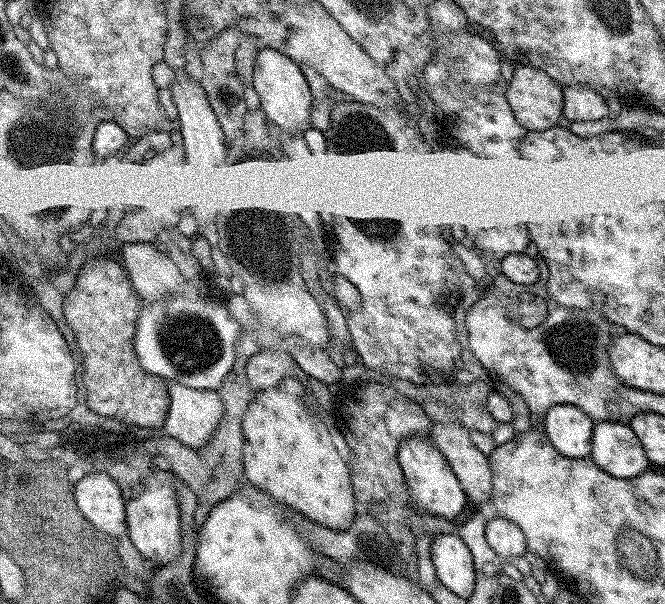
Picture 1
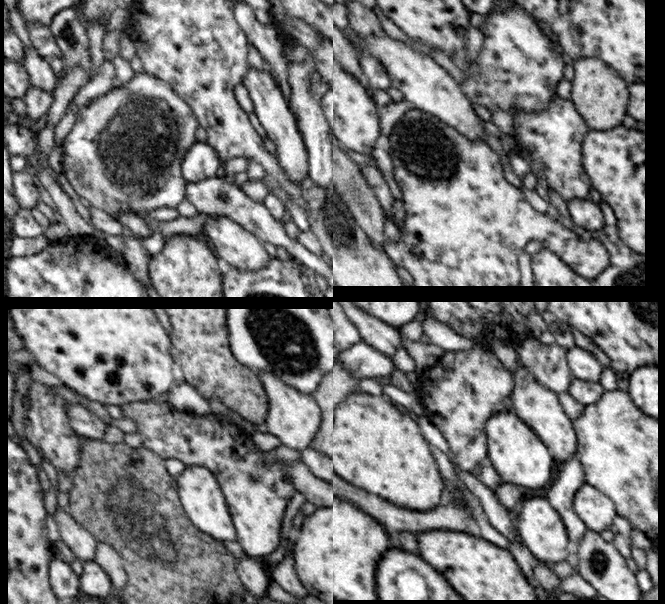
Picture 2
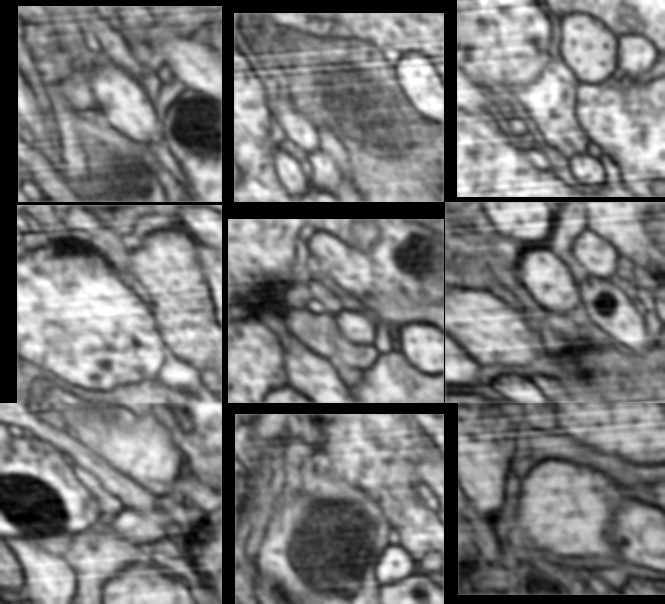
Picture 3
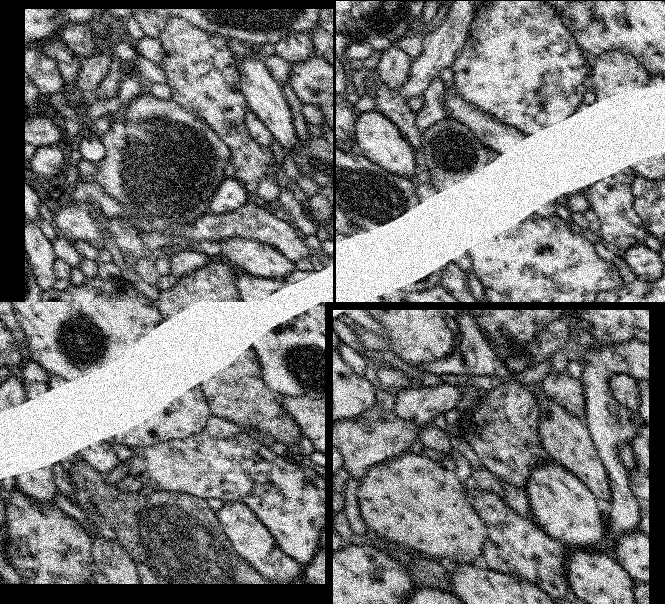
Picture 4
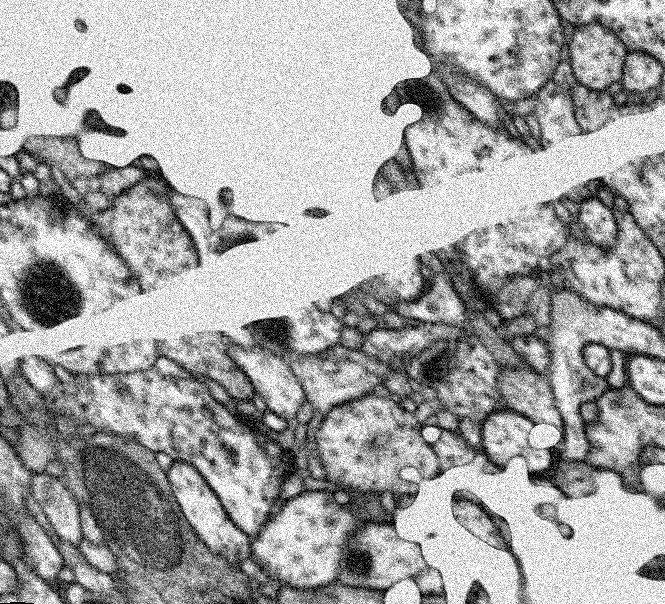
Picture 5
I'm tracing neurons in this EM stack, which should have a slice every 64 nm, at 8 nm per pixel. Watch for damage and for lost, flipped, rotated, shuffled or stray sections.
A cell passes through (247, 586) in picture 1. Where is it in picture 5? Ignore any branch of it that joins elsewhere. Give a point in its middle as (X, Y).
(303, 540)

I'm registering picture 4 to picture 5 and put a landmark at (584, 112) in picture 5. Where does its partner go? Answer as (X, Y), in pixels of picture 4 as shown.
(643, 202)

